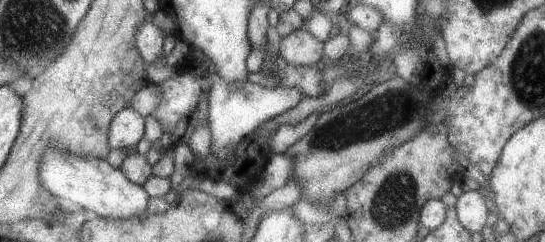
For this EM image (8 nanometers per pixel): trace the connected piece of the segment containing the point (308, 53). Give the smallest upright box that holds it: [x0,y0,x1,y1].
[278,28,323,66]

